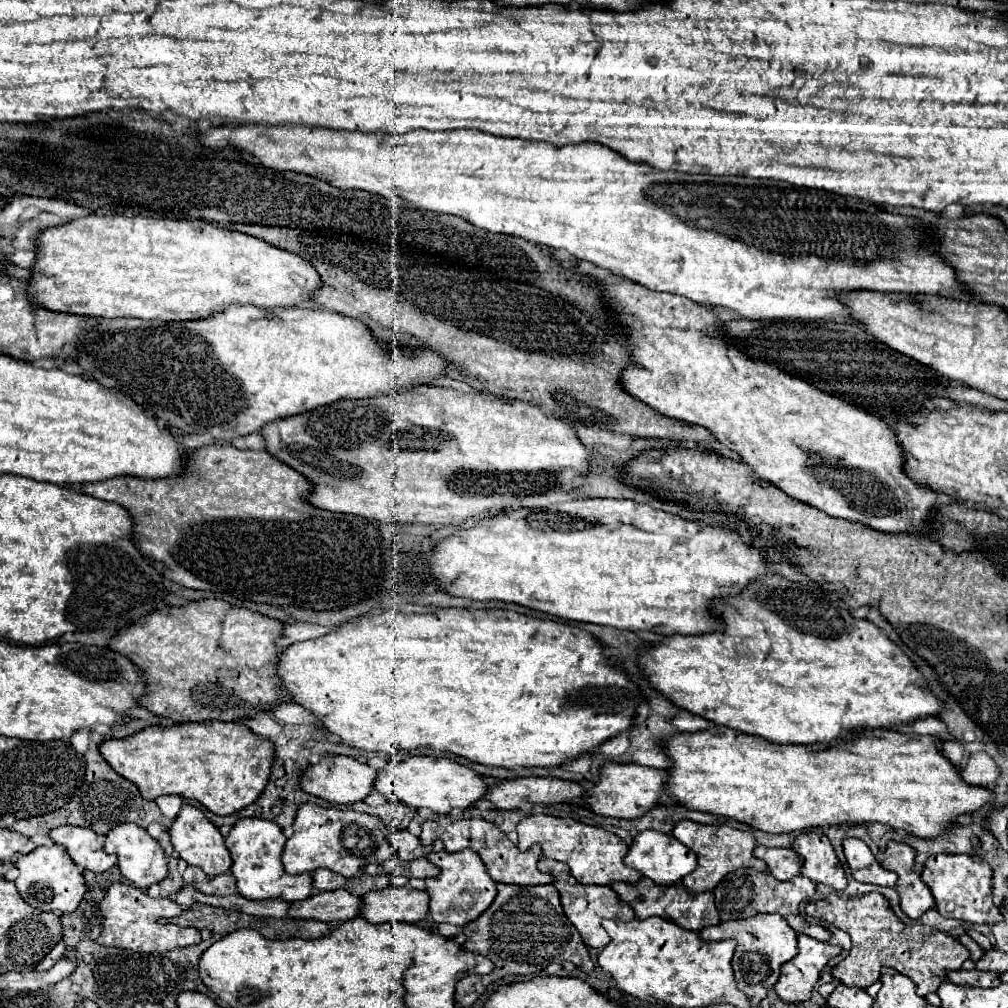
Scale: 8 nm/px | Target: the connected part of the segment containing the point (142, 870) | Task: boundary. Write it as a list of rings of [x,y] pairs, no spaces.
[[[119,824],[119,826],[115,826],[107,834],[103,850],[107,854],[117,856],[117,866],[119,866],[121,874],[141,890],[147,890],[151,884],[161,882],[161,880],[167,878],[167,856],[163,854],[159,842],[155,838],[151,838],[147,834],[147,830],[141,828],[141,826],[135,826],[135,824]]]

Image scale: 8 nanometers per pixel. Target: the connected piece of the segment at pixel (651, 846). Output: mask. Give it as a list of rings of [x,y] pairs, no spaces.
[[[643,830],[633,838],[633,844],[629,846],[623,862],[635,870],[639,870],[643,876],[651,878],[655,884],[661,886],[669,886],[679,882],[683,876],[691,874],[697,866],[697,858],[695,854],[683,846],[677,838],[673,838],[671,834],[663,834],[663,832],[655,832],[655,830]]]

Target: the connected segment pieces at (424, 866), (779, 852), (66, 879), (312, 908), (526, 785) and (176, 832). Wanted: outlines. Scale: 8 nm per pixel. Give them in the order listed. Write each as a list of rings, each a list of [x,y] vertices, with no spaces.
[[[417,858],[411,862],[401,862],[399,864],[401,872],[407,878],[431,878],[431,876],[439,876],[439,868],[435,864],[431,864],[427,858]]]
[[[755,846],[753,850],[755,858],[763,860],[769,868],[769,872],[777,880],[791,880],[793,876],[799,874],[803,866],[803,858],[795,854],[793,848],[765,848],[765,846]]]
[[[39,846],[33,852],[15,858],[15,866],[19,868],[19,878],[15,880],[15,886],[21,894],[21,898],[43,912],[73,912],[85,894],[85,882],[83,874],[77,868],[77,864],[67,856],[63,846]]]
[[[347,890],[315,892],[309,898],[289,906],[289,916],[299,920],[321,920],[321,922],[345,922],[359,916],[361,898]]]
[[[549,776],[507,778],[487,788],[485,800],[491,800],[499,810],[517,810],[523,802],[529,804],[559,804],[571,798],[581,798],[583,788],[577,782],[567,782]]]
[[[185,804],[181,808],[181,812],[177,814],[177,818],[173,820],[173,824],[169,828],[169,836],[171,836],[171,844],[173,844],[175,852],[179,854],[179,858],[183,858],[191,866],[201,868],[209,878],[219,876],[223,872],[229,872],[233,860],[229,856],[225,842],[223,842],[223,836],[219,832],[219,828],[213,826],[199,808]]]

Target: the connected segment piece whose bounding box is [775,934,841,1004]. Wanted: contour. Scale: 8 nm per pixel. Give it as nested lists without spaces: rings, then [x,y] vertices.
[[[799,936],[799,954],[781,968],[775,992],[785,1002],[805,1002],[811,998],[813,986],[819,982],[821,970],[827,962],[841,954],[841,946],[819,942],[809,936]]]

